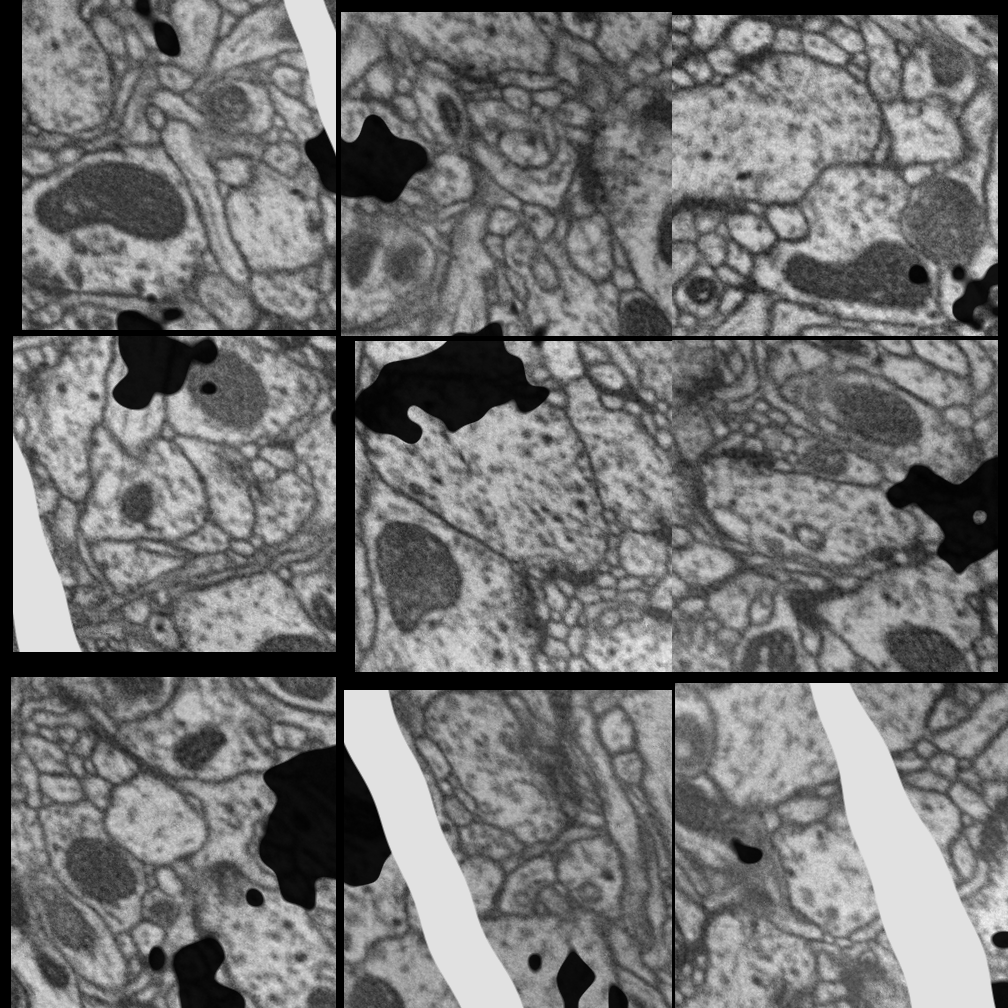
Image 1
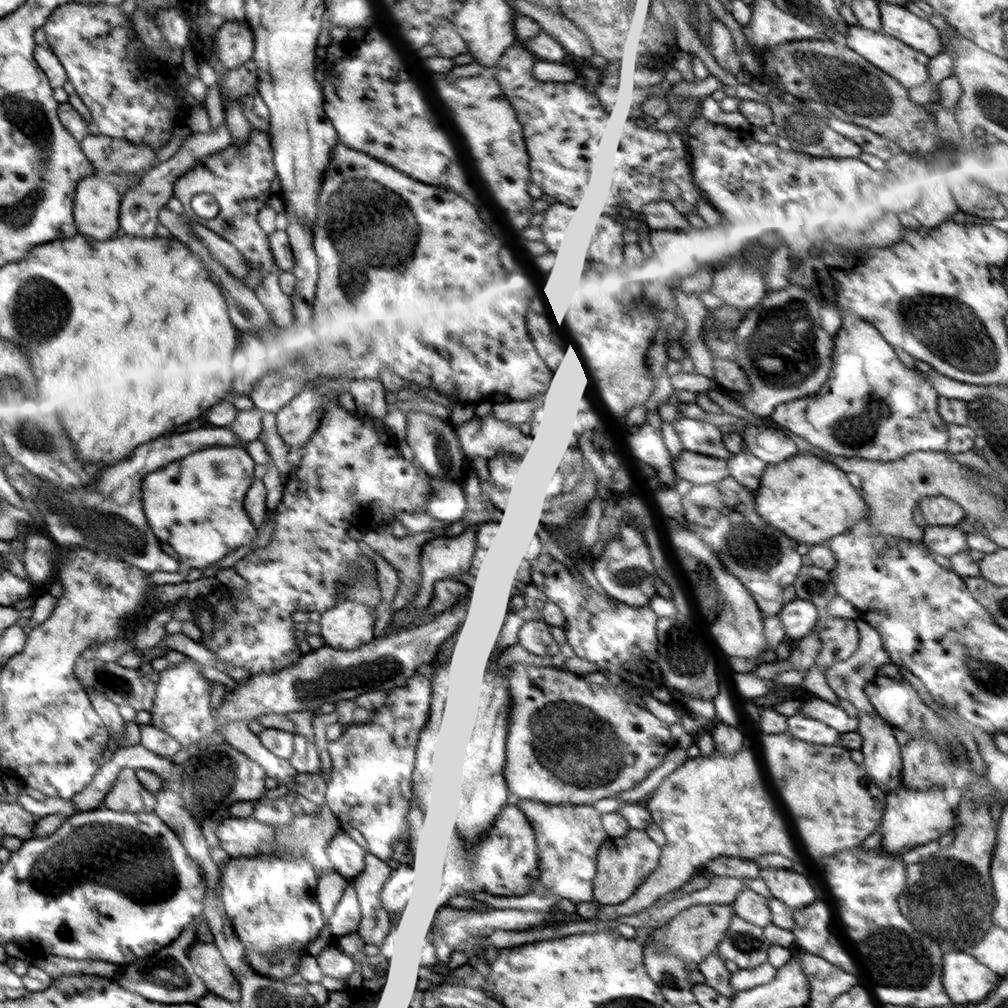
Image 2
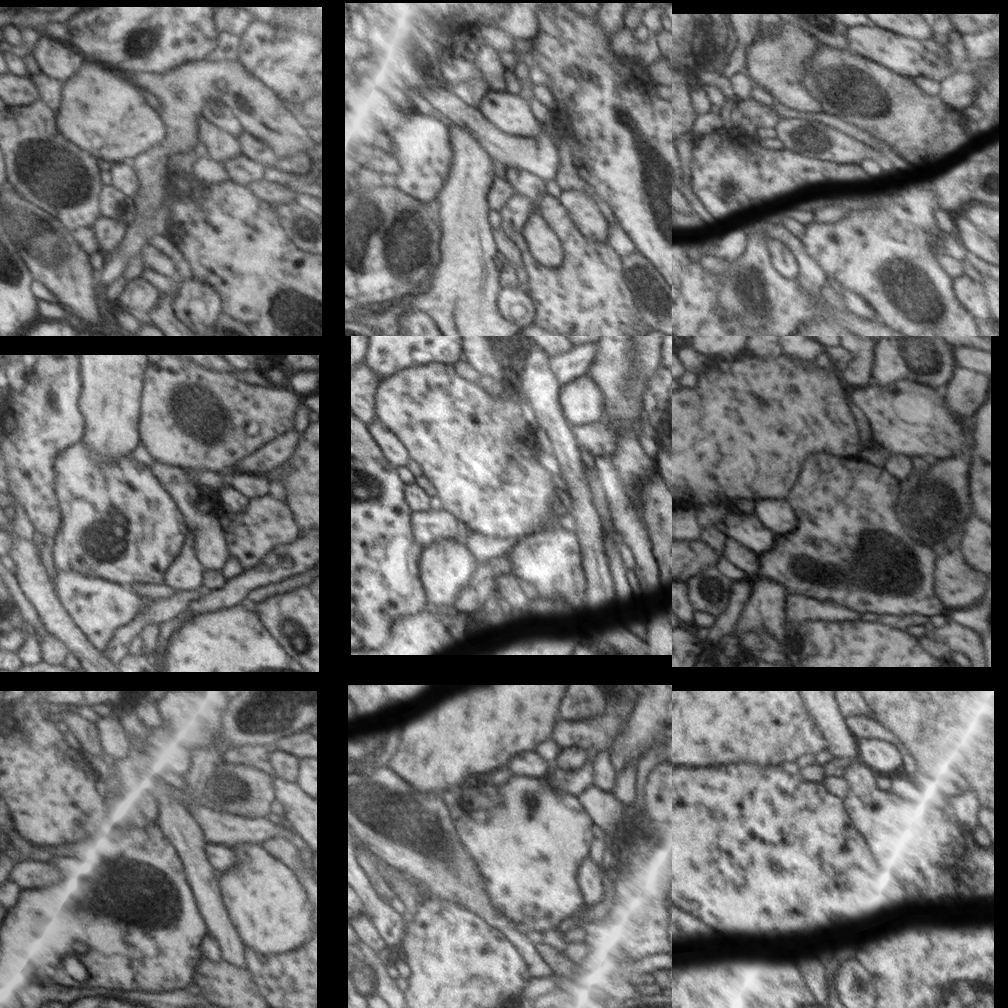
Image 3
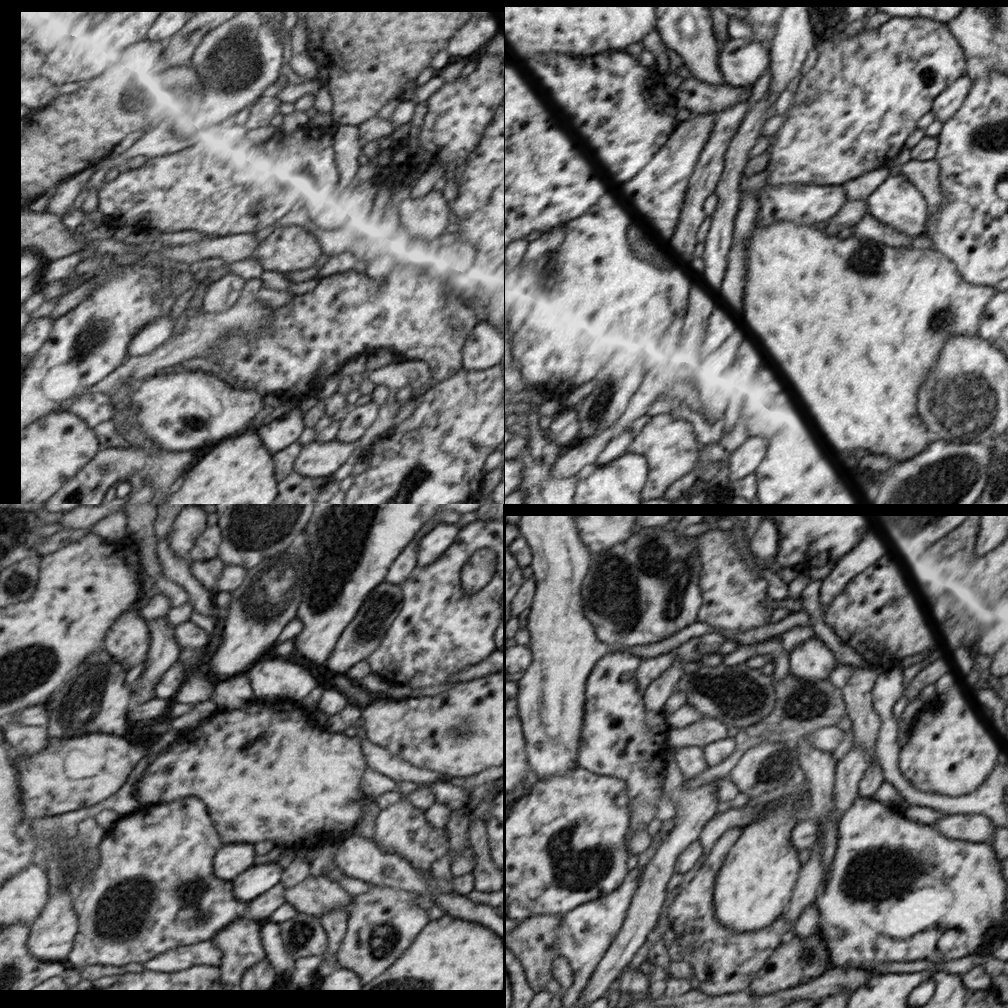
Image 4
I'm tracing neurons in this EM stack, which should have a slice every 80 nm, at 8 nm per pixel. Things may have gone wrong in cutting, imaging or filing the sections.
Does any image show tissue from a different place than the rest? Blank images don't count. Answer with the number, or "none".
none

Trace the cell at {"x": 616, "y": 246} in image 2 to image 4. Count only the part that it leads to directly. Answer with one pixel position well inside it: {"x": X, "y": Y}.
{"x": 427, "y": 218}

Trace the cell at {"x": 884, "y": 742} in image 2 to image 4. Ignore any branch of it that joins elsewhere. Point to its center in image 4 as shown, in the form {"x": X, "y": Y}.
{"x": 163, "y": 652}

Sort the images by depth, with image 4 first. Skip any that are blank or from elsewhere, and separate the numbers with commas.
4, 3, 1, 2

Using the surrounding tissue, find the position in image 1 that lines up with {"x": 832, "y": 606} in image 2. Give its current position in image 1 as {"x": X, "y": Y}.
{"x": 177, "y": 930}

